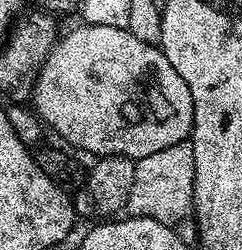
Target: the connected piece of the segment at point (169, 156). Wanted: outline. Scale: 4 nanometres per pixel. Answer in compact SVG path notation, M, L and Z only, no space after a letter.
M190 141L178 142L169 148L161 148L161 152L154 152L151 156L145 156L136 161L133 172L133 192L129 192L126 213L136 218L152 218L158 222L176 224L183 217L190 215L193 210L193 176L195 165L193 164L193 148Z

